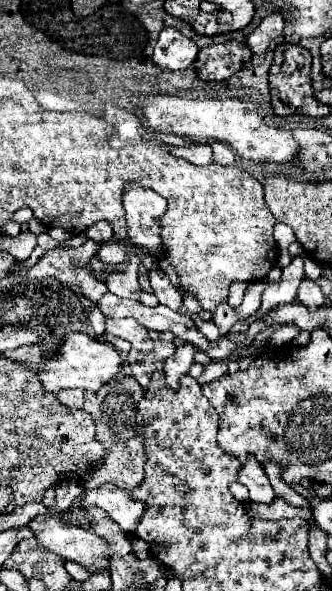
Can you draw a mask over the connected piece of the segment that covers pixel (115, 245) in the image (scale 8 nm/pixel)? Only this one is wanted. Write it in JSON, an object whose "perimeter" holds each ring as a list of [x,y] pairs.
{"perimeter":[[[113,240],[113,242],[105,242],[99,252],[97,252],[97,258],[103,262],[103,264],[121,264],[125,260],[125,256],[129,254],[131,250],[131,244],[129,242],[119,242],[119,240]]]}

